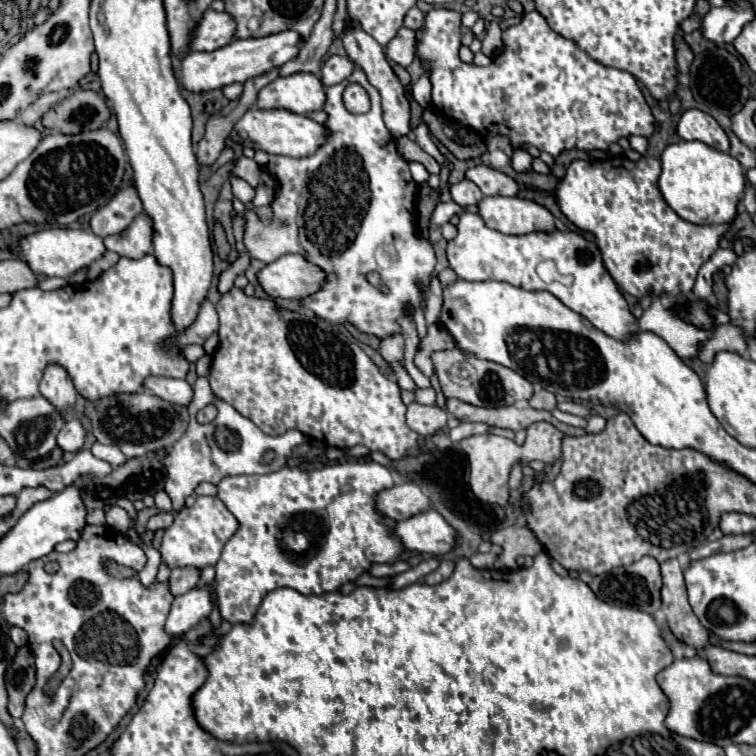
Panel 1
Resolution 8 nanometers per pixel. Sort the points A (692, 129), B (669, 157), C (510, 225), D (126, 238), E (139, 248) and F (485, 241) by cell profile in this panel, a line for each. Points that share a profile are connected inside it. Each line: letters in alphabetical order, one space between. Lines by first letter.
A
B
C
D E
F

